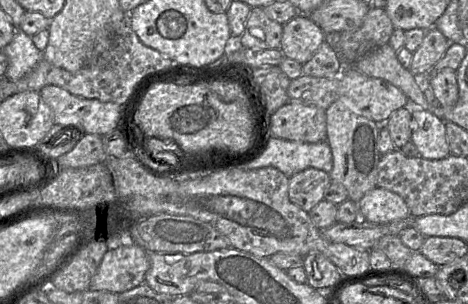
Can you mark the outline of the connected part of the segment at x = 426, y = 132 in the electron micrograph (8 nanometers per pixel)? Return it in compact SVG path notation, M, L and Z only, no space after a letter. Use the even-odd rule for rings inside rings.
M412 106L414 131L411 141L416 146L420 157L428 160L440 160L451 153L446 135L445 122L436 115Z

